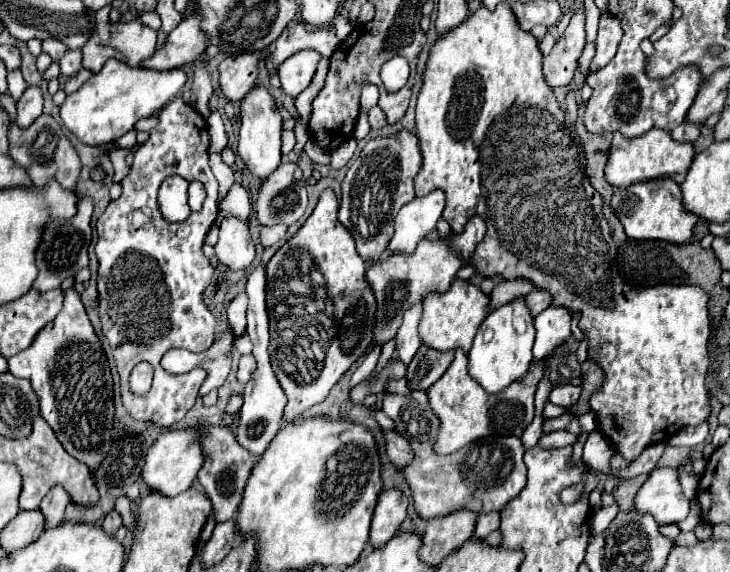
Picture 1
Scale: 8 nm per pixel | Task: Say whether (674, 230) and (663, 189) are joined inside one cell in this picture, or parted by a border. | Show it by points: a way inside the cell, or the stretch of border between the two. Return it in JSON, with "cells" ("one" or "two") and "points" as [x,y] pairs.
{"cells":"one","points":[[670,233],[666,220],[656,216]]}

